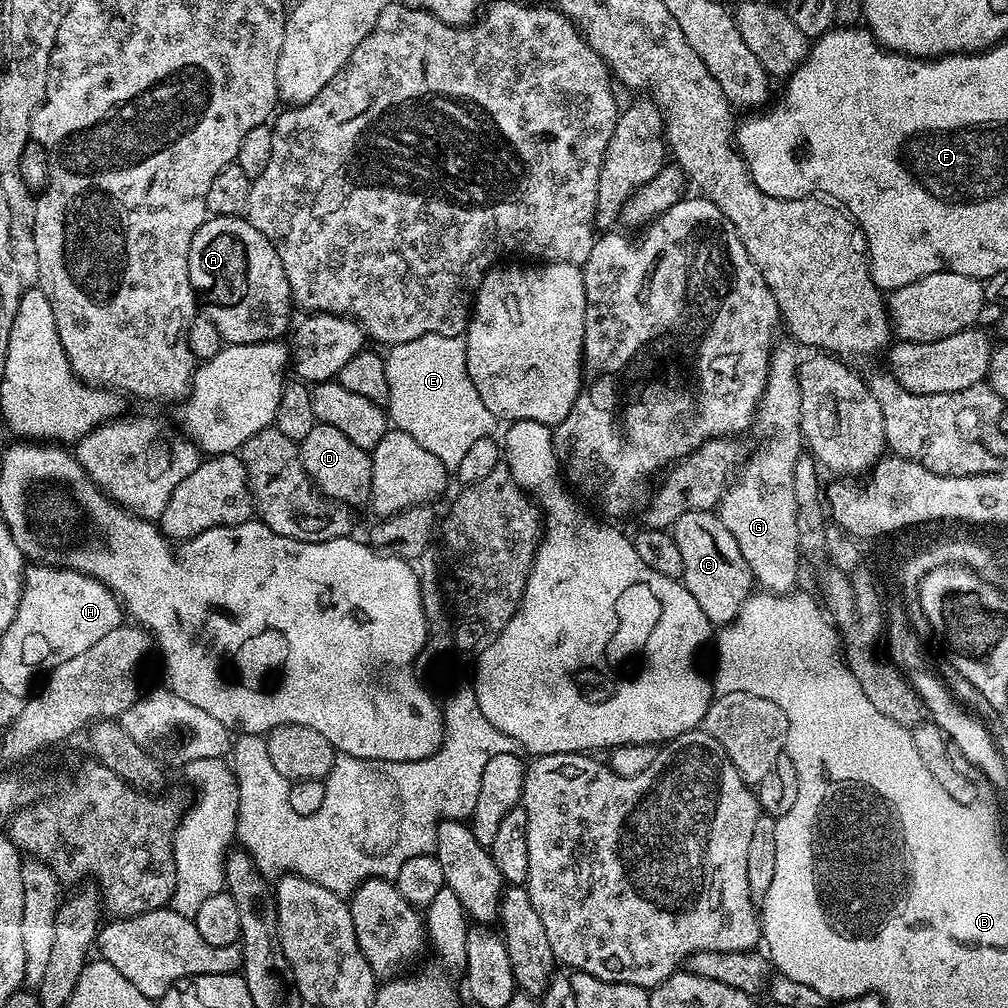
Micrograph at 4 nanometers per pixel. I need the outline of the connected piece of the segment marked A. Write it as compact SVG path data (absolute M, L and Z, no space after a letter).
M212 216L205 220L198 234L194 234L194 242L190 242L188 269L192 289L198 293L202 305L202 315L218 326L218 334L222 334L225 345L280 340L283 332L289 331L293 323L294 301L282 258L278 258L278 250L274 250L266 234L254 230L252 223L244 216Z

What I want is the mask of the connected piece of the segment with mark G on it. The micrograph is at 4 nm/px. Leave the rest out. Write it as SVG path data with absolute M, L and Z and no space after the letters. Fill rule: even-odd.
M784 338L784 341L782 340L772 349L772 357L768 363L766 390L762 390L762 398L758 402L754 417L754 429L756 428L757 434L764 441L753 450L752 457L750 457L750 452L747 459L743 461L738 475L724 491L724 497L721 498L718 505L718 515L722 526L726 526L726 530L730 530L730 534L734 534L734 542L738 542L738 550L742 550L742 558L746 558L755 583L761 589L769 592L788 594L797 587L796 575L800 572L802 560L794 496L794 468L795 463L802 455L800 383L798 382L802 352L791 339Z

